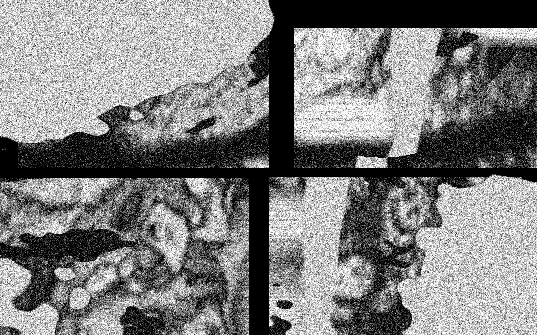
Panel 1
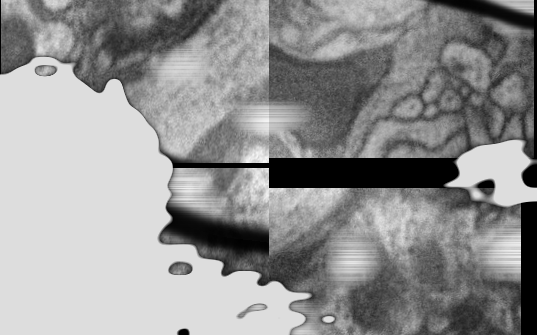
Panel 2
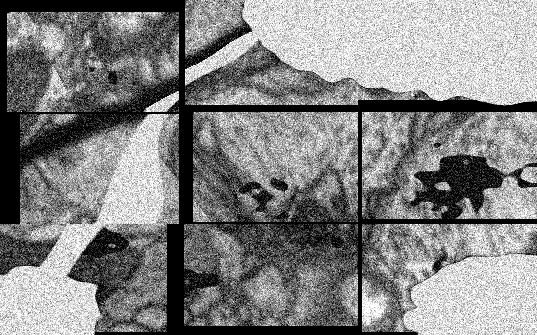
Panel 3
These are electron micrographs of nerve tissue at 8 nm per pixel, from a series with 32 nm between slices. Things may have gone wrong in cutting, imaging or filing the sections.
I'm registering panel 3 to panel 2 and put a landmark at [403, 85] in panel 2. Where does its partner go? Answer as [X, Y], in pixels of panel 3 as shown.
[147, 292]

